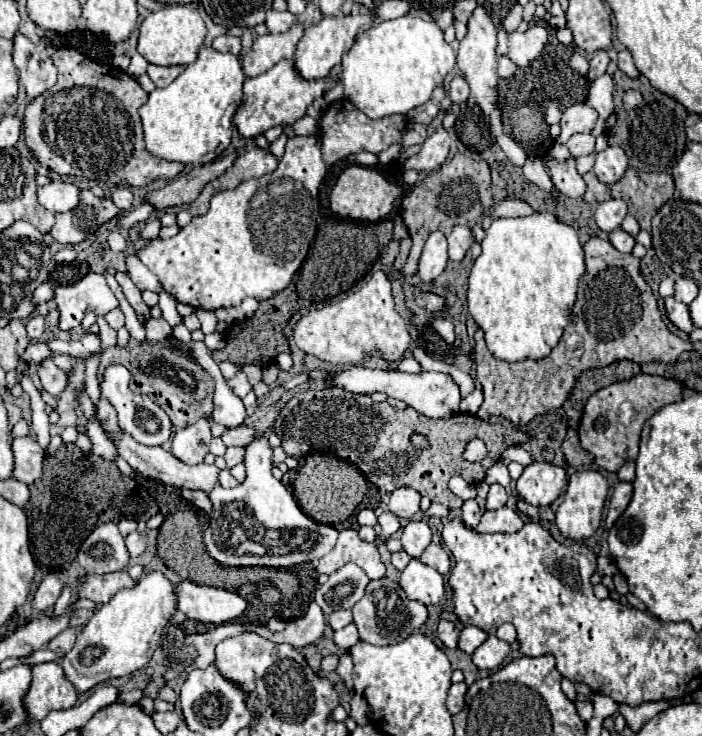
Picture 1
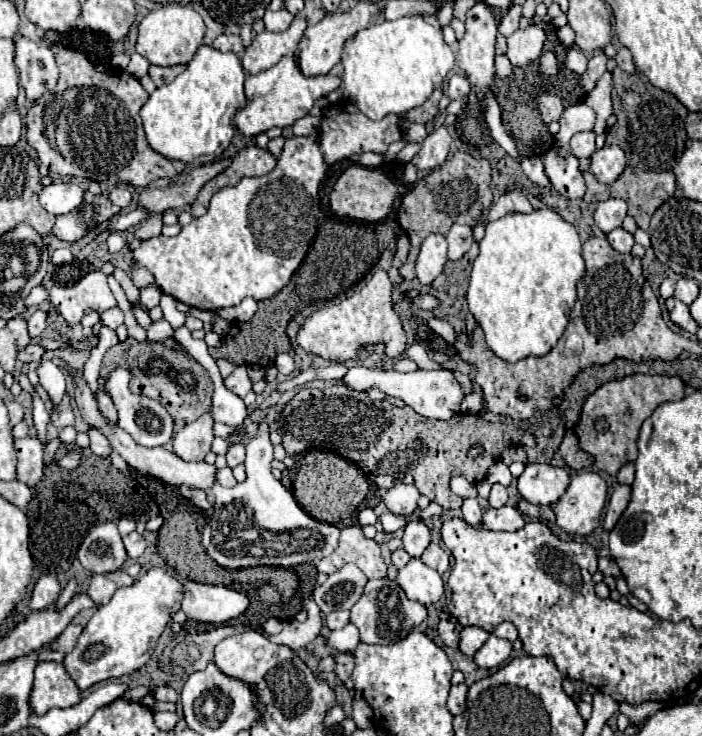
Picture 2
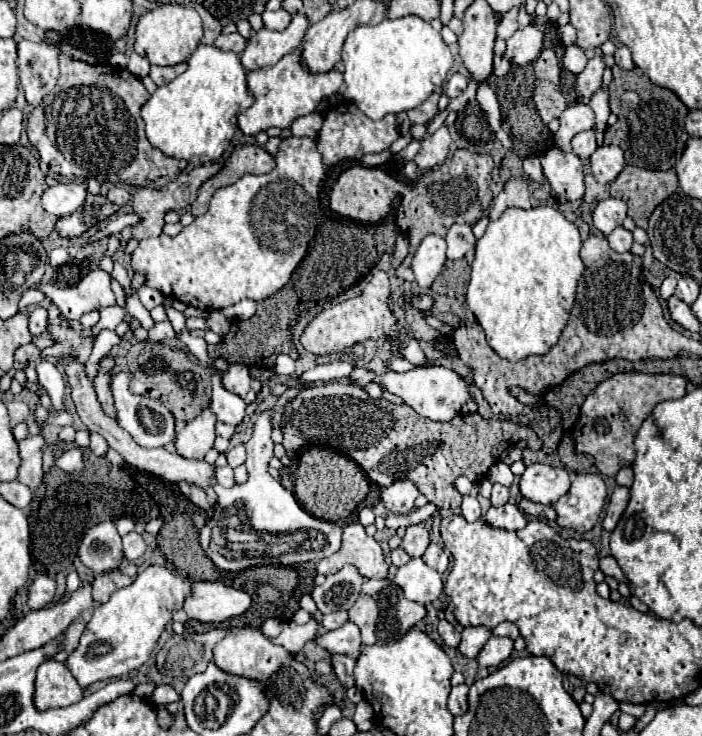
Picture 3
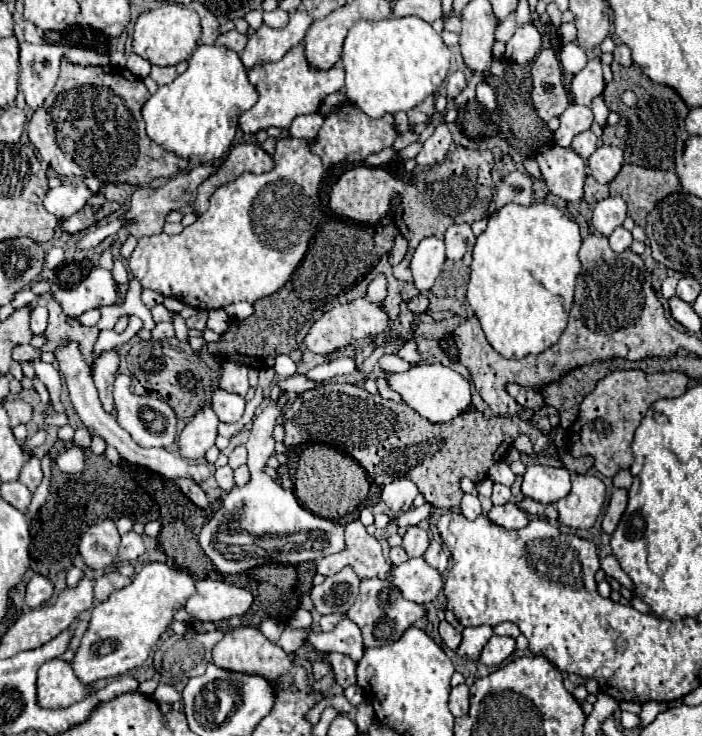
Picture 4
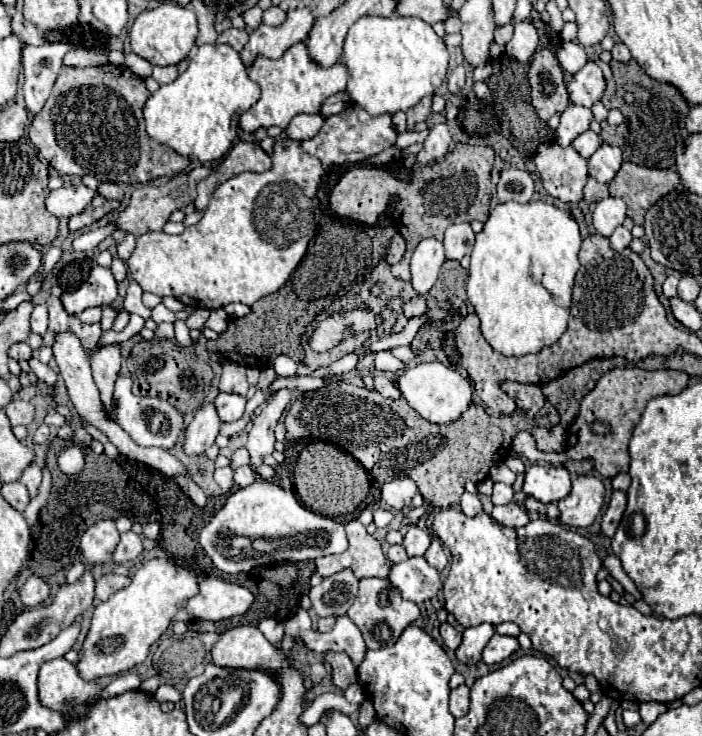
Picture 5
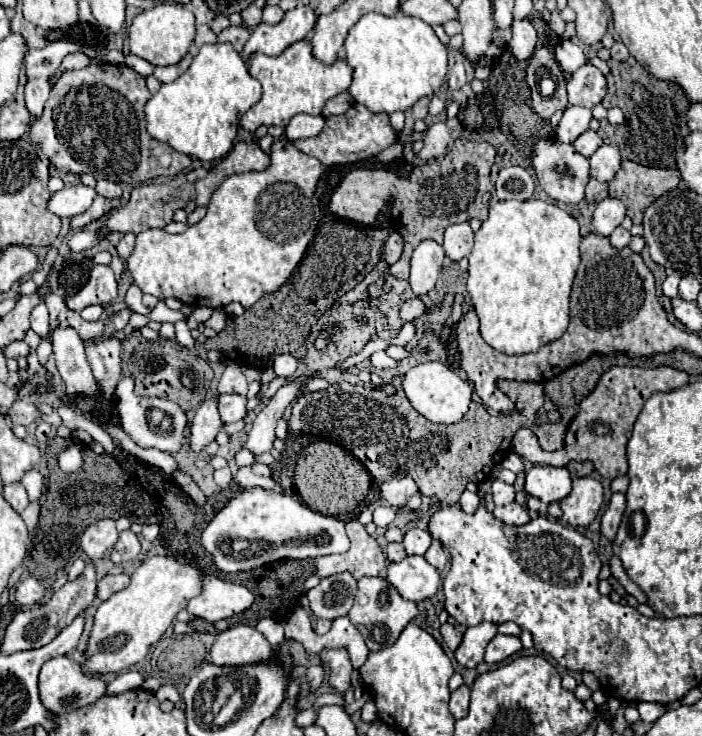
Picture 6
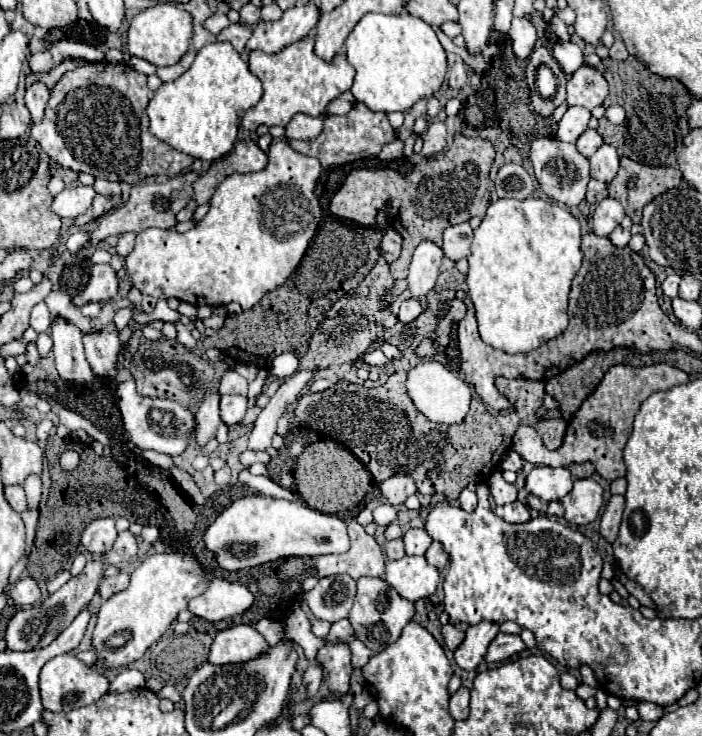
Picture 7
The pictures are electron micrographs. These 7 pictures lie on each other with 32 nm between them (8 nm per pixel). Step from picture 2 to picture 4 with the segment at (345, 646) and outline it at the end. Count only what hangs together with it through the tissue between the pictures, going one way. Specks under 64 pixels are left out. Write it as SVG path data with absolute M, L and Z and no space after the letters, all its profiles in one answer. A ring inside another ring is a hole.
M344 618L332 632L312 632L312 636L308 636L308 642L322 652L342 652L354 662L358 662L364 654L360 628L348 618Z

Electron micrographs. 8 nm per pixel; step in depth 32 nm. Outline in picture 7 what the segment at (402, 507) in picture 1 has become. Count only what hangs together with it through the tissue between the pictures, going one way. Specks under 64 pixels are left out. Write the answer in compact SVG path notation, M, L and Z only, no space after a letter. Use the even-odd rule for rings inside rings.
M396 474L396 476L392 476L380 484L380 492L392 506L400 506L406 502L408 496L416 494L416 484L410 476Z

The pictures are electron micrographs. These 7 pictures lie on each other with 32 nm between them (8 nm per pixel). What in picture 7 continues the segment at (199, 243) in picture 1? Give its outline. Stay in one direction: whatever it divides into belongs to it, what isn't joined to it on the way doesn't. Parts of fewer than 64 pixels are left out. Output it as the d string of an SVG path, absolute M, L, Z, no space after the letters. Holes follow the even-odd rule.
M286 138L272 142L268 158L268 166L260 172L228 176L216 188L208 214L188 232L178 234L148 228L136 236L136 246L132 254L126 256L126 270L142 294L154 298L174 296L192 306L226 306L230 302L238 302L242 308L252 308L266 292L272 292L286 282L300 264L322 218L320 202L314 194L322 168L316 158L292 150Z

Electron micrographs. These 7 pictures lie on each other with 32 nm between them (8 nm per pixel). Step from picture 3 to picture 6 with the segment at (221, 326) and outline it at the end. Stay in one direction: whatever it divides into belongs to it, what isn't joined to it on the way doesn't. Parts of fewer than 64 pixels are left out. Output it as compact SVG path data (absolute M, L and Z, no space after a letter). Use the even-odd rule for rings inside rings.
M214 310L214 312L212 312L212 316L204 322L204 326L212 328L212 330L216 330L216 332L224 330L224 326L226 326L226 314L224 314L222 310Z

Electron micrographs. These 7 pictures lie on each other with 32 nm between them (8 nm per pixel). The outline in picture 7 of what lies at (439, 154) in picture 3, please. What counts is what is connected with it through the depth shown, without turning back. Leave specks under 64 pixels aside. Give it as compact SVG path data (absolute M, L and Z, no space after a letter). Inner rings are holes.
M432 122L428 126L428 130L422 134L422 140L424 140L424 148L420 154L424 158L430 158L430 156L444 152L444 148L448 144L448 132L446 132L444 122Z

